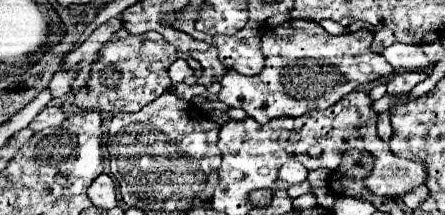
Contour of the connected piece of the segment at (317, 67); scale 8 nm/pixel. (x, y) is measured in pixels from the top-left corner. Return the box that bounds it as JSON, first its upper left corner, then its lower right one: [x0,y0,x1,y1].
[219,21,393,123]

